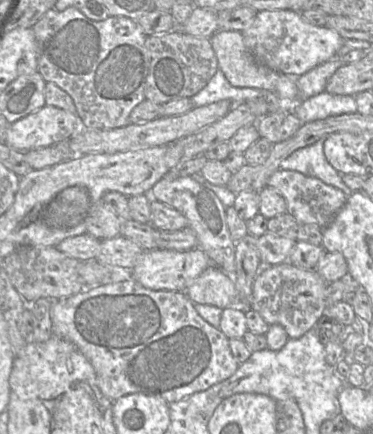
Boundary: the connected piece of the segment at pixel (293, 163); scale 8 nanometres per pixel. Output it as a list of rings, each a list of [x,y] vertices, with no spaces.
[[[321,138],[312,145],[298,149],[280,164],[280,170],[298,171],[305,176],[314,177],[340,189],[349,198],[353,191],[343,182],[342,174],[335,170],[324,154],[324,142]]]

